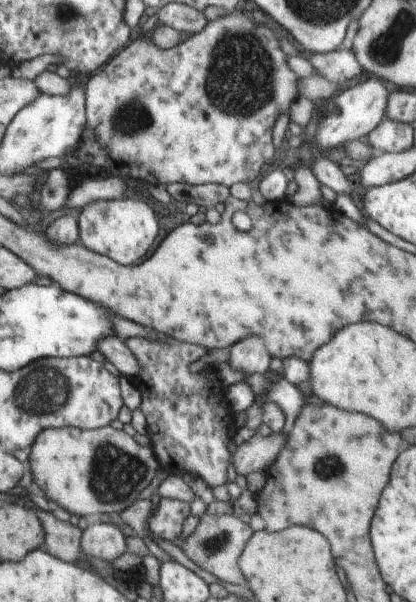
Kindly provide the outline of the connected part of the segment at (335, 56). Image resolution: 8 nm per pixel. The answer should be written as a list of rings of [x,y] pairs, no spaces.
[[[338,48],[329,53],[311,53],[308,58],[317,74],[340,84],[355,78],[358,80],[363,70],[350,49]]]

